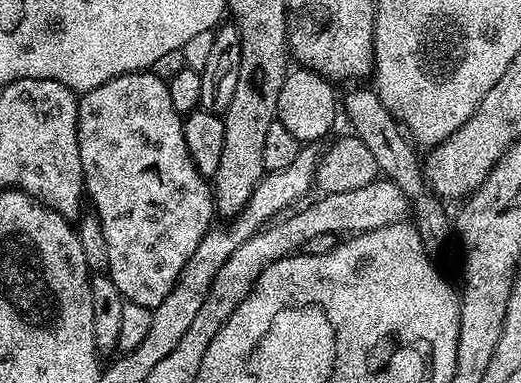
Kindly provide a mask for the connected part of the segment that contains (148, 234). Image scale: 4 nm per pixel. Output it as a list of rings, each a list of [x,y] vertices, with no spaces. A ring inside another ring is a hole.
[[[149,69],[125,73],[121,77],[113,77],[113,81],[105,81],[105,85],[97,85],[97,89],[82,92],[78,96],[78,100],[77,149],[81,153],[83,185],[86,198],[95,206],[93,214],[99,219],[101,229],[104,231],[105,245],[108,246],[107,271],[126,302],[145,305],[153,309],[157,305],[161,305],[161,301],[165,301],[165,297],[169,297],[181,269],[185,269],[185,261],[189,261],[189,257],[193,257],[193,249],[197,249],[197,245],[201,245],[201,237],[212,226],[211,215],[216,214],[212,188],[209,186],[208,180],[200,175],[199,170],[195,168],[195,163],[191,160],[191,154],[185,145],[183,119],[173,109],[173,101],[169,101],[166,79],[157,77]]]

